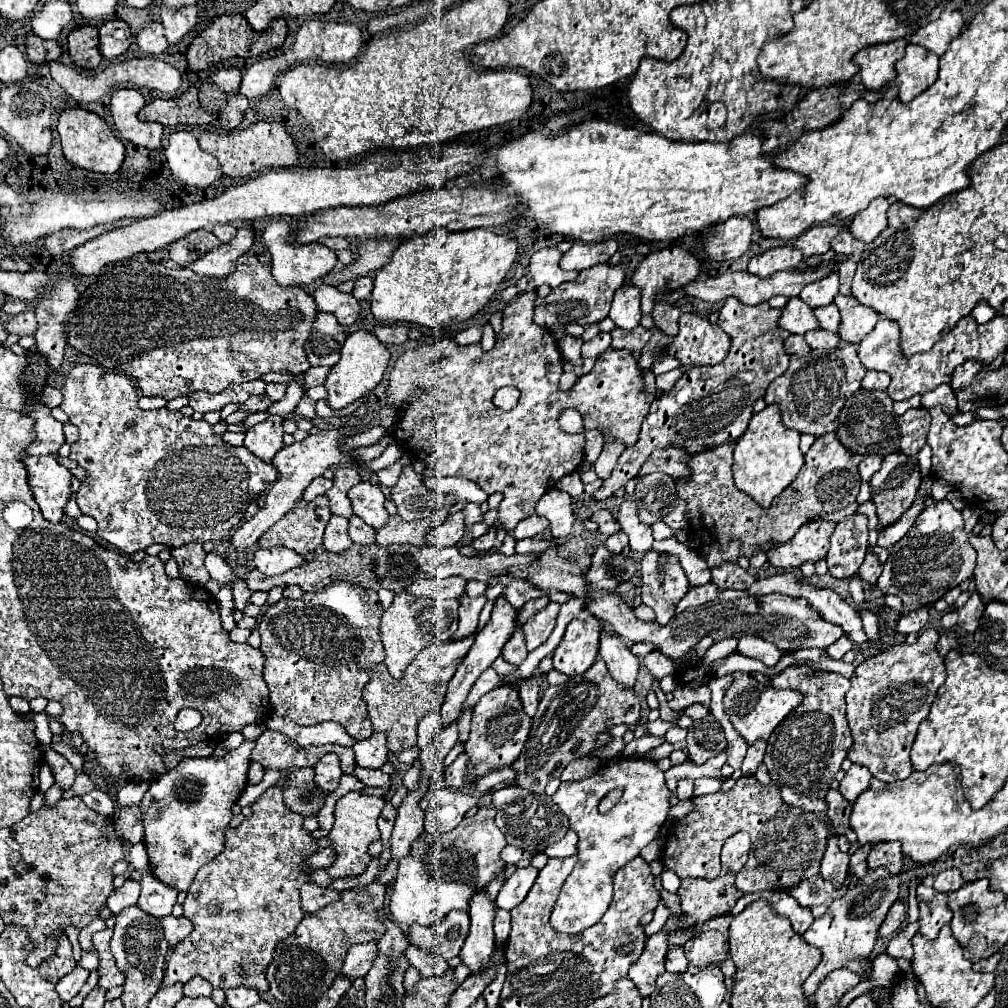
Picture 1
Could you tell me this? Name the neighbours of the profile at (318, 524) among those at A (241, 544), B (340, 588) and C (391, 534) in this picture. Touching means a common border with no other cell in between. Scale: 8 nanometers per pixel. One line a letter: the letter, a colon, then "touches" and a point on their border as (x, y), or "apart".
A: touches (278, 520)
B: apart
C: apart

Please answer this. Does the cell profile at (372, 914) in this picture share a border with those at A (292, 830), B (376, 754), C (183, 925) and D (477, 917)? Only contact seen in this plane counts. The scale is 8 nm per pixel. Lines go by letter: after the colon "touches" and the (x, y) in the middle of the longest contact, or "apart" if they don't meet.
A: touches (274, 950)
B: apart
C: apart
D: apart

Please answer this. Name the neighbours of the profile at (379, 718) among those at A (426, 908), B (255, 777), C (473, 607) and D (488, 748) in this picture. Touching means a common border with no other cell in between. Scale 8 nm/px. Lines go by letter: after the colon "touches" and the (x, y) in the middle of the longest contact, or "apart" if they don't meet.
A: apart
B: apart
C: touches (463, 637)
D: apart

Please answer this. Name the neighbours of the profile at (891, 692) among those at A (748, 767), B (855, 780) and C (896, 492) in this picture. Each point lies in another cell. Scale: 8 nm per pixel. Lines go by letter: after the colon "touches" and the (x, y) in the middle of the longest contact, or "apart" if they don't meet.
A: apart
B: touches (866, 767)
C: apart

